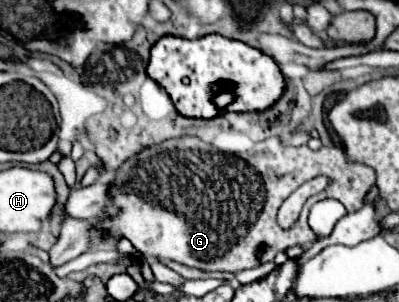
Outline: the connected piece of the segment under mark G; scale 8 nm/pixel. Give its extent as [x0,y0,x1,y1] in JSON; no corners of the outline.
[94,136,376,272]

